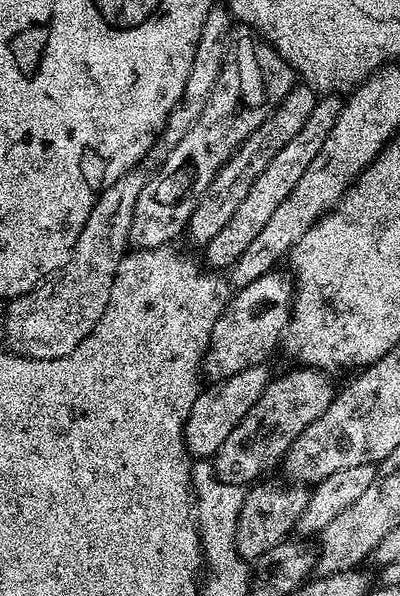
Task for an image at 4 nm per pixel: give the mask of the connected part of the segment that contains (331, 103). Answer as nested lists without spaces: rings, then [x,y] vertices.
[[[324,96],[317,101],[314,112],[310,112],[306,124],[302,124],[302,129],[290,139],[290,144],[286,144],[278,152],[278,156],[270,160],[270,164],[266,164],[266,172],[262,172],[262,176],[254,180],[250,192],[246,192],[246,200],[238,204],[234,216],[230,216],[230,221],[219,230],[214,240],[210,240],[210,244],[203,246],[202,262],[205,267],[215,268],[220,272],[227,271],[242,256],[242,252],[257,239],[258,232],[269,223],[270,216],[290,196],[297,187],[298,180],[302,179],[307,168],[314,163],[314,158],[322,151],[330,132],[333,132],[335,128],[339,114],[344,110],[344,105],[345,103],[336,96]]]

